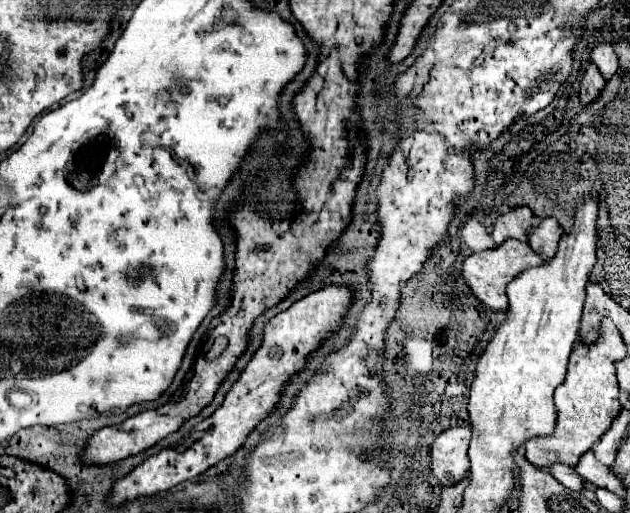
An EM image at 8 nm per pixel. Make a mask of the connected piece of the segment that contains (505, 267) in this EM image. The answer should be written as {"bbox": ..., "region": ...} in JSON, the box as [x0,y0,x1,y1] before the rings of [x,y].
{"bbox":[462,239,544,311],"region":[[[508,239],[504,241],[504,245],[488,249],[488,251],[480,251],[480,253],[472,253],[470,257],[464,259],[462,265],[462,277],[466,279],[466,283],[470,285],[470,289],[474,291],[474,295],[488,305],[494,311],[506,311],[508,309],[508,297],[506,297],[506,285],[522,271],[530,269],[530,267],[538,267],[544,265],[544,259],[538,257],[538,253],[534,253],[534,249],[530,249],[528,243],[516,241],[516,239]]]}

